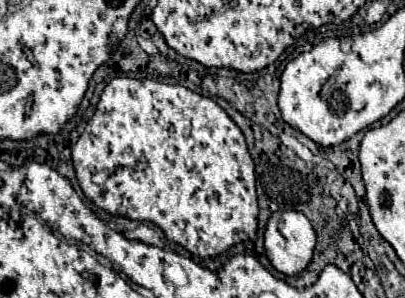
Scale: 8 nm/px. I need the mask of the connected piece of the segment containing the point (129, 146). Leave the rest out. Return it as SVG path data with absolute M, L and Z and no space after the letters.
M113 78L105 86L105 90L99 98L99 104L95 108L95 114L89 120L85 132L81 134L81 138L73 146L73 168L75 168L75 174L77 174L77 180L79 180L79 186L81 186L83 194L97 208L103 208L103 210L107 210L109 214L115 214L115 216L123 216L123 218L131 218L131 220L139 220L139 222L151 222L151 224L159 226L171 242L183 246L193 256L199 256L203 260L217 258L219 254L223 254L231 246L257 238L259 204L257 204L257 192L255 192L255 164L253 164L253 158L249 156L245 136L243 136L241 128L229 118L229 114L215 100L199 96L197 92L193 92L189 88L163 84L163 82L147 80L147 78L145 80Z

